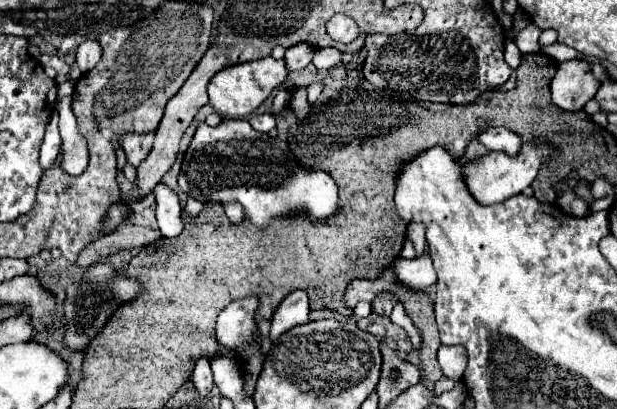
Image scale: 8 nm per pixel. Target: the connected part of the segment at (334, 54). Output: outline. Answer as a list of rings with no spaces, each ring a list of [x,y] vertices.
[[[332,47],[319,49],[315,54],[312,63],[317,69],[329,69],[340,63],[342,54],[341,51]]]

